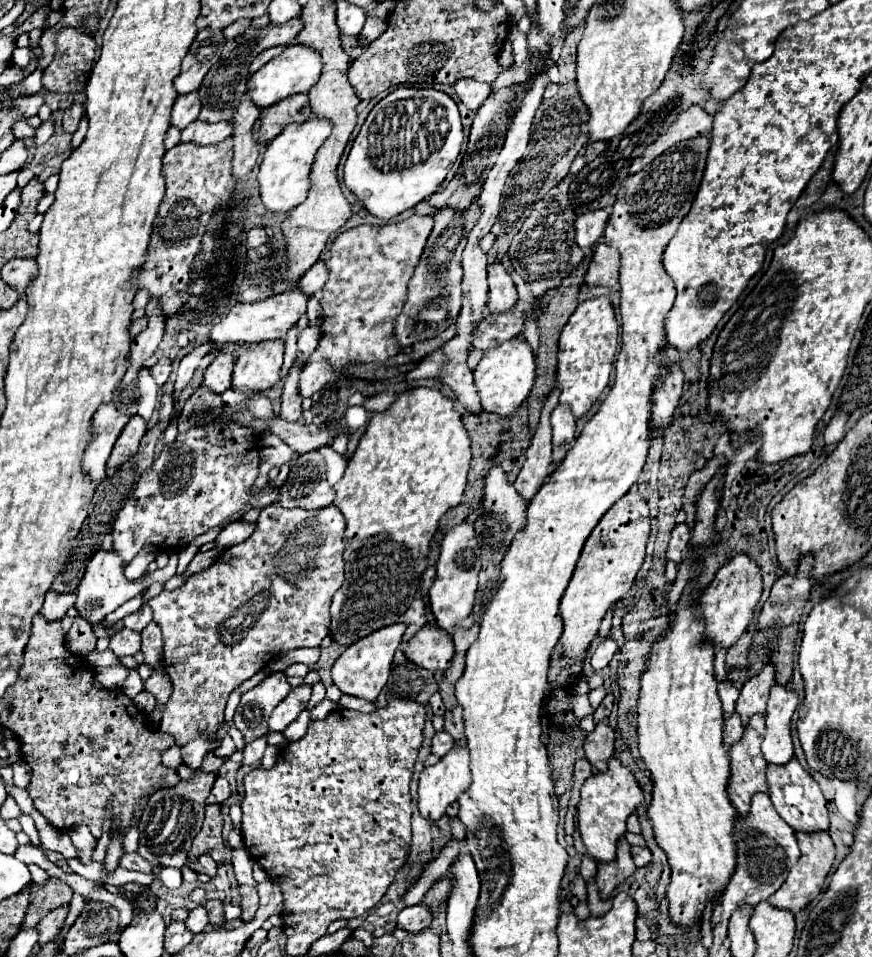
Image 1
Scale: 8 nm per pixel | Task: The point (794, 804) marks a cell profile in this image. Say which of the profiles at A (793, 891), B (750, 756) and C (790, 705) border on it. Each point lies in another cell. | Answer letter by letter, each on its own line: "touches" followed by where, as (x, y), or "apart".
A: touches (811, 831)
B: touches (766, 778)
C: touches (781, 763)

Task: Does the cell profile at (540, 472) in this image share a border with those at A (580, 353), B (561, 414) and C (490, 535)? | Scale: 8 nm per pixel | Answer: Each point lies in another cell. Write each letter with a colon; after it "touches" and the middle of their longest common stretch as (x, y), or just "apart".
A: touches (558, 393)
B: touches (550, 437)
C: touches (519, 493)

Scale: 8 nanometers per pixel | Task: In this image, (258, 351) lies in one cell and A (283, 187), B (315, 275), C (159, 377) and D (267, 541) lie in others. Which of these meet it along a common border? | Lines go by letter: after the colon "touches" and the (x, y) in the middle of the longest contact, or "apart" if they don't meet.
A: apart
B: apart
C: apart
D: apart

